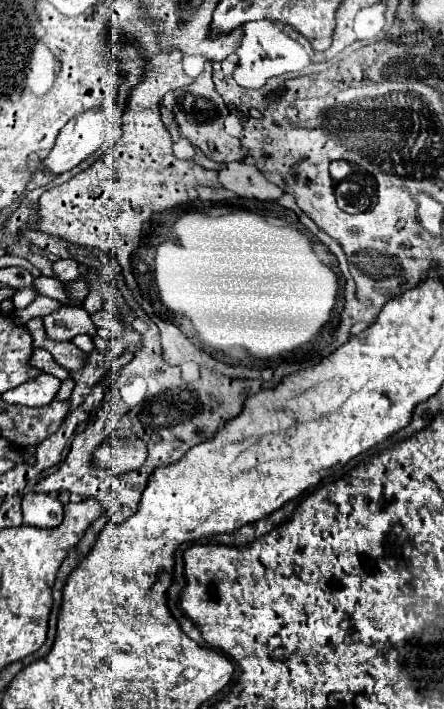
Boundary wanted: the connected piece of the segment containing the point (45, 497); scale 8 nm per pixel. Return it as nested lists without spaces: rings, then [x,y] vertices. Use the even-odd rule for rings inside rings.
[[[27,494],[23,498],[23,522],[37,528],[57,528],[63,522],[63,504],[49,494]]]

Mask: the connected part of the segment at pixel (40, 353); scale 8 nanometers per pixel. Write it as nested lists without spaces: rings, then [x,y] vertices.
[[[35,350],[35,352],[31,354],[29,364],[31,364],[33,368],[45,372],[45,374],[53,374],[53,376],[57,376],[59,380],[69,378],[69,372],[67,372],[63,366],[59,366],[47,350]]]

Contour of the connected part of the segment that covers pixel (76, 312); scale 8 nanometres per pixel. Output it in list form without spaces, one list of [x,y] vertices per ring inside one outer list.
[[[63,306],[47,316],[43,316],[45,330],[49,330],[51,340],[73,340],[77,334],[97,336],[97,328],[91,316],[81,306]]]

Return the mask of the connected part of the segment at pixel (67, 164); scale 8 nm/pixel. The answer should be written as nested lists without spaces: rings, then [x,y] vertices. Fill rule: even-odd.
[[[101,110],[75,116],[67,126],[63,126],[55,146],[41,160],[41,172],[47,176],[59,176],[75,168],[103,144],[105,130],[107,122]]]

